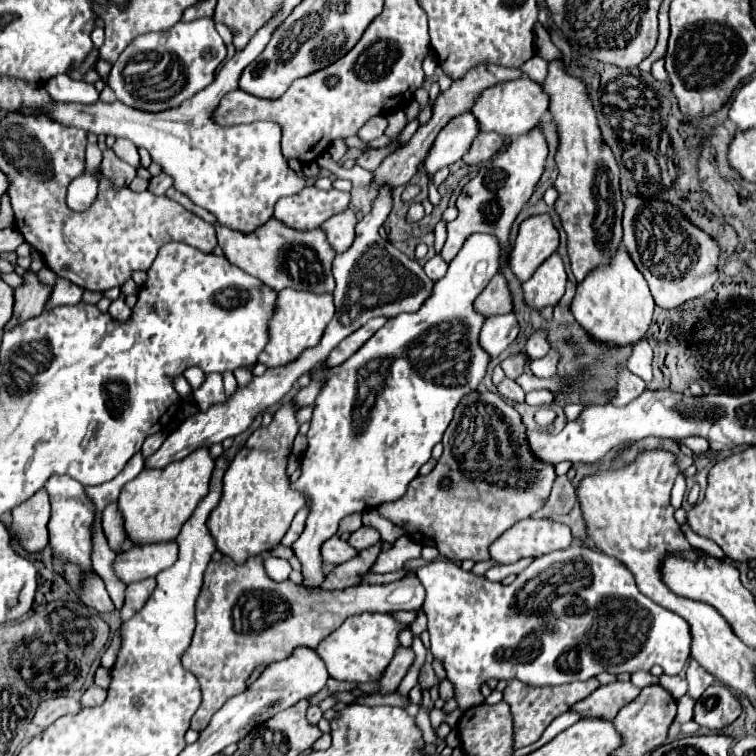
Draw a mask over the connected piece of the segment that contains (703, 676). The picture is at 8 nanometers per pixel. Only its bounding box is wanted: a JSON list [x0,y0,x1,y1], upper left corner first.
[686,661,714,697]

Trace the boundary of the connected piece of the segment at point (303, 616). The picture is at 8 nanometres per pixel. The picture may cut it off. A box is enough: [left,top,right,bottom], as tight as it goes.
[182,556,424,731]

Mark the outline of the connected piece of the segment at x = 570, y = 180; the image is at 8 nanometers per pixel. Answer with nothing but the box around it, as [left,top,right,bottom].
[542,61,624,281]

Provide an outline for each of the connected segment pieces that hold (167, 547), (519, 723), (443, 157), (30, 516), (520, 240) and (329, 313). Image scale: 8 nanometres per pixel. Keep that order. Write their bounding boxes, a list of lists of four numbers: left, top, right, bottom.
[[114,541,178,583],[504,679,592,749],[424,113,480,175],[12,489,50,551],[508,213,558,281],[258,289,334,369]]

